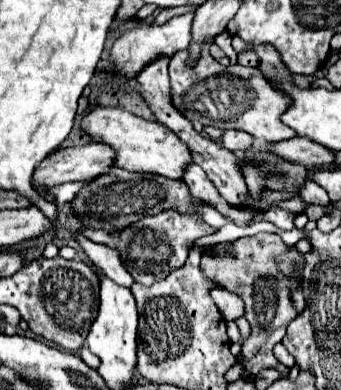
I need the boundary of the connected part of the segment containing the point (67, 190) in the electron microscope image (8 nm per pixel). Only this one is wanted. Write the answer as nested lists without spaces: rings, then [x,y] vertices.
[[[75,181],[75,183],[65,183],[65,185],[59,185],[57,187],[57,203],[67,203],[67,201],[73,201],[77,197],[77,193],[81,191],[81,187],[85,187],[87,181]]]

